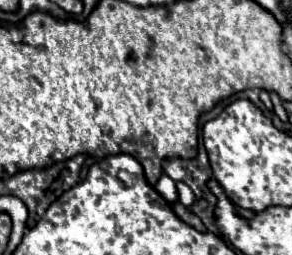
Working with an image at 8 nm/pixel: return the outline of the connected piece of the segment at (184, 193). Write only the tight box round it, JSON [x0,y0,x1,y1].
[175,181,195,207]

